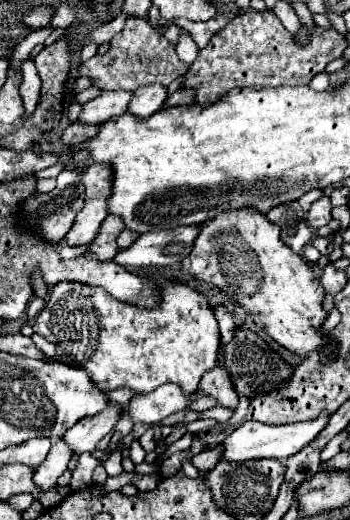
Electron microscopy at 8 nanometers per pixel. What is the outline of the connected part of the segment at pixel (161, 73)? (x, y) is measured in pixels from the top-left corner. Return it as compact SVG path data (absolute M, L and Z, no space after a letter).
M127 19L125 29L111 39L111 49L103 55L87 59L81 65L81 75L91 77L95 81L95 87L99 87L101 91L137 91L147 83L169 85L179 75L185 75L191 65L183 63L177 57L175 45L165 39L165 27L167 25L153 27L147 19Z

